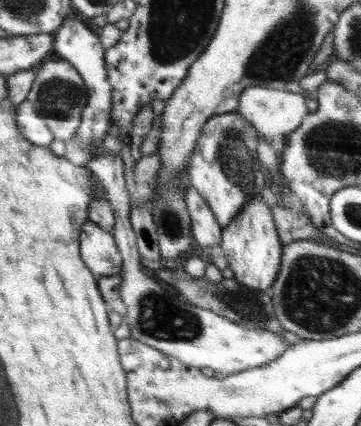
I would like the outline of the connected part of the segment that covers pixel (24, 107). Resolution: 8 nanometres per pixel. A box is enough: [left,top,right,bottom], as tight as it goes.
[16,99,53,147]

